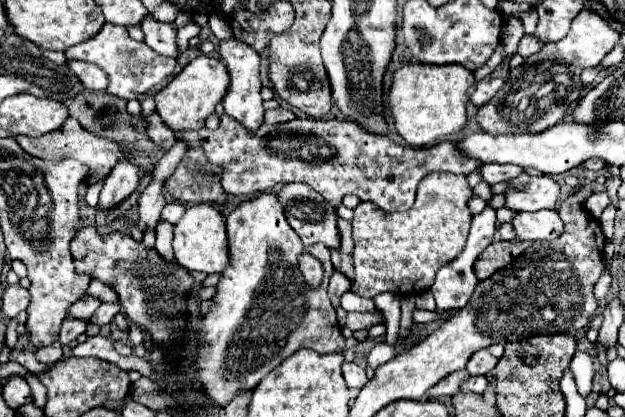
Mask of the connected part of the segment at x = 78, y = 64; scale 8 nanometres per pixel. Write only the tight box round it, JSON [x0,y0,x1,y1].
[68,61,108,91]

